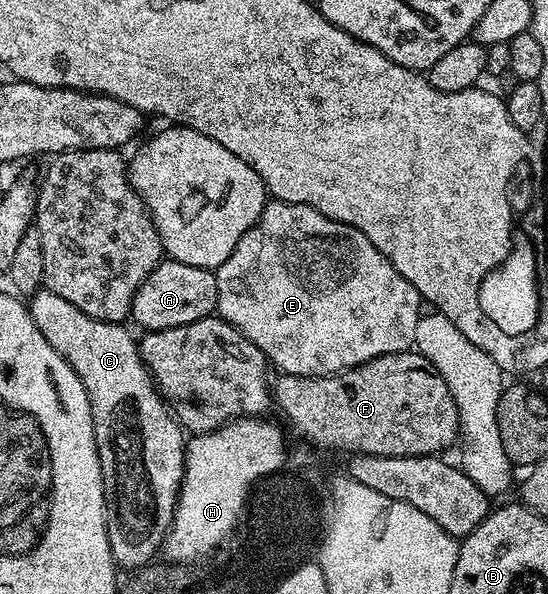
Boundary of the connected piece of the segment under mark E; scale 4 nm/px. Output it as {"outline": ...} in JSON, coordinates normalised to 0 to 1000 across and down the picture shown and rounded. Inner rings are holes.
{"outline":[[[489,335],[487,345],[480,348],[480,359],[473,362],[473,372],[432,407],[425,428],[403,441],[403,448],[391,453],[396,468],[396,508],[392,510],[396,530],[414,544],[427,557],[434,559],[453,579],[469,582],[496,614],[509,618],[511,628],[527,633],[608,633],[631,626],[637,620],[650,620],[653,613],[673,609],[690,599],[717,596],[719,593],[741,593],[755,576],[755,556],[768,530],[768,500],[765,490],[750,480],[734,461],[644,380],[630,374],[615,374],[586,354],[571,354],[562,343],[529,343],[518,337]]]}

